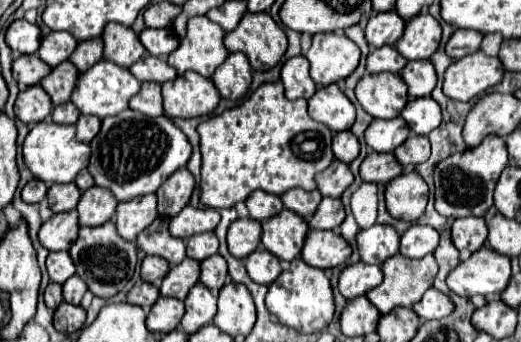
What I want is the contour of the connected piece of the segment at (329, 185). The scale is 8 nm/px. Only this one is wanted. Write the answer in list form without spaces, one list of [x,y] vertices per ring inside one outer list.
[[[334,159],[330,163],[328,169],[324,169],[322,173],[316,175],[316,185],[318,185],[318,191],[324,195],[324,197],[340,197],[342,191],[354,181],[354,175],[350,171],[350,167],[338,159]]]

